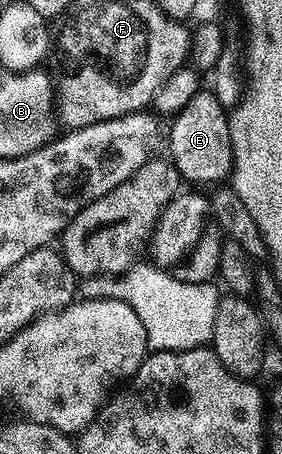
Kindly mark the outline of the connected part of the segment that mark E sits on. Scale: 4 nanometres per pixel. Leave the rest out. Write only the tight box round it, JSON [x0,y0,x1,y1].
[168,89,234,184]

